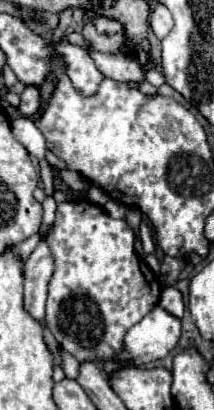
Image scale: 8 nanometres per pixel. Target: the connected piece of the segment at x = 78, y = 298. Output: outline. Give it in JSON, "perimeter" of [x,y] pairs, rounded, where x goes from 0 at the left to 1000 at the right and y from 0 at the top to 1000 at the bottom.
{"perimeter":[[[313,490],[266,500],[257,554],[220,578],[220,593],[257,632],[257,666],[229,685],[210,798],[360,880],[500,880],[565,866],[584,812],[743,739],[752,720],[743,676],[696,651],[668,651],[631,617],[621,563],[584,534],[509,529],[463,500],[416,490]]]}

